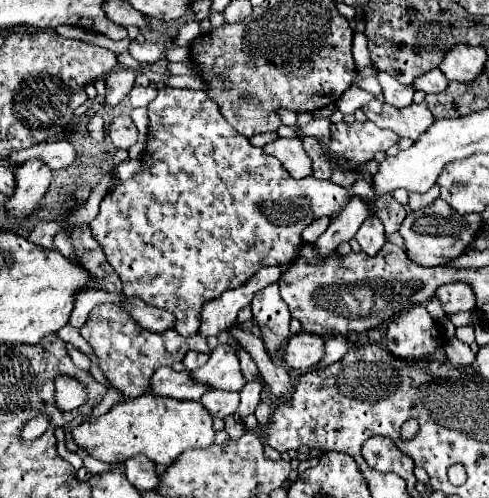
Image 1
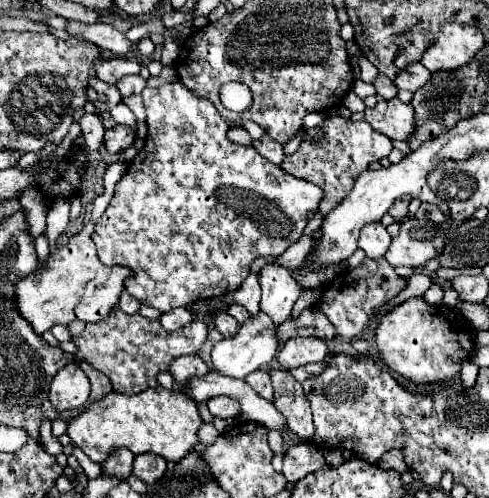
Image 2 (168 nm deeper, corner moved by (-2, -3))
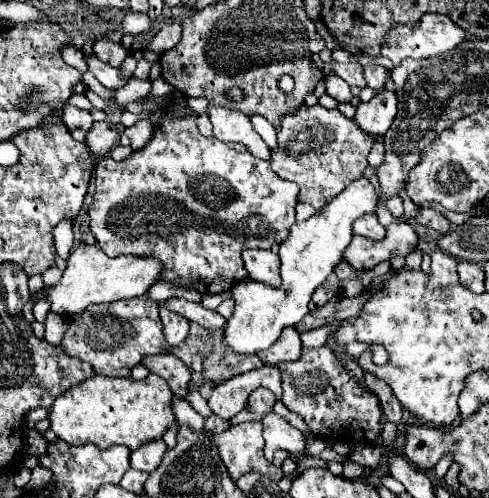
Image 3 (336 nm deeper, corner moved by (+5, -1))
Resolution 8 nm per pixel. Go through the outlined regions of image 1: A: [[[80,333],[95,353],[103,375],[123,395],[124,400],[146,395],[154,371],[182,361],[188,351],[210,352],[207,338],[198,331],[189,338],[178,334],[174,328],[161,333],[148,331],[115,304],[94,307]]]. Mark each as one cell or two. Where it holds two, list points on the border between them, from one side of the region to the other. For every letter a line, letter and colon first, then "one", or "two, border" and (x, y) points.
A: one

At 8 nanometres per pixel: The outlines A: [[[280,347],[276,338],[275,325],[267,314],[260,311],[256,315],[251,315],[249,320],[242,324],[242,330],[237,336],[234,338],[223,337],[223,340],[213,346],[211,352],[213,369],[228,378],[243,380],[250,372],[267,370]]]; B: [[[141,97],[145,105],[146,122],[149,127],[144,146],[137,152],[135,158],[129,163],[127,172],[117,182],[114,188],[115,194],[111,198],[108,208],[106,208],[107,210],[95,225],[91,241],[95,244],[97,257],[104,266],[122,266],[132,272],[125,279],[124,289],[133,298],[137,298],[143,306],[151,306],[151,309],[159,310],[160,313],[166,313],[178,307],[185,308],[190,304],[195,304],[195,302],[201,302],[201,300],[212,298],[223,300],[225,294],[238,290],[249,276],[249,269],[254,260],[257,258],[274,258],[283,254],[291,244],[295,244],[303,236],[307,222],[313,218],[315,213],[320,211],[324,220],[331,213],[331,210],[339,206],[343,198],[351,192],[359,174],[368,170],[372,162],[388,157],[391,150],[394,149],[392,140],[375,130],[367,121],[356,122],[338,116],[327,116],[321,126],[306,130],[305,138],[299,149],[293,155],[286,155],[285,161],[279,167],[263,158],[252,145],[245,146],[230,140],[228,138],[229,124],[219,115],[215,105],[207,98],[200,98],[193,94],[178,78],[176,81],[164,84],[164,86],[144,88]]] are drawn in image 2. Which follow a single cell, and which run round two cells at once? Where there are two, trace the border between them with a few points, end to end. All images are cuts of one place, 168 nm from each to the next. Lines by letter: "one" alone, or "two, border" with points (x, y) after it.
A: one
B: two, border (280, 166), (284, 171), (311, 181), (320, 187), (323, 197), (318, 205), (318, 210)

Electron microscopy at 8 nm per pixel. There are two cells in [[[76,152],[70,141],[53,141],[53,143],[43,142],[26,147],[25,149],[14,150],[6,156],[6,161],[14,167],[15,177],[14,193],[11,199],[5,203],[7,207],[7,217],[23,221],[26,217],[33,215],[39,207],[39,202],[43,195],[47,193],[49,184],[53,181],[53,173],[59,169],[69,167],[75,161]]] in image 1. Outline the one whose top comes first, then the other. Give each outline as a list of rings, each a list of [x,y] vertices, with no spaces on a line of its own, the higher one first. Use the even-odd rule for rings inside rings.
[[[70,141],[43,142],[26,147],[25,149],[14,150],[6,156],[6,161],[11,167],[18,167],[29,160],[38,160],[45,163],[52,172],[69,167],[75,161],[76,152]]]
[[[29,160],[15,167],[14,193],[5,203],[7,217],[23,221],[33,215],[39,207],[43,195],[47,193],[49,184],[53,181],[53,172],[45,163],[38,160]]]

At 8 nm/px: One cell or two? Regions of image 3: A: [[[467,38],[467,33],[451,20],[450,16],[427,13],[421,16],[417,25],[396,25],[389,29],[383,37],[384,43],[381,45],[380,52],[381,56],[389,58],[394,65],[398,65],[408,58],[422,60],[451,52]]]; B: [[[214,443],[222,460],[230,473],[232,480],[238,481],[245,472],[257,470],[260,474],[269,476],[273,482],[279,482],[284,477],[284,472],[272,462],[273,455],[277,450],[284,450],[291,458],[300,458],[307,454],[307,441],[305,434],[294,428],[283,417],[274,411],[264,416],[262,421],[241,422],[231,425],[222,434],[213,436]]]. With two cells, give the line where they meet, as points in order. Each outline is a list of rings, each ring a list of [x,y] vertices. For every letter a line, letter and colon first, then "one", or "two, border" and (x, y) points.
A: one
B: two, border (261, 421), (264, 440), (263, 452), (271, 461)

